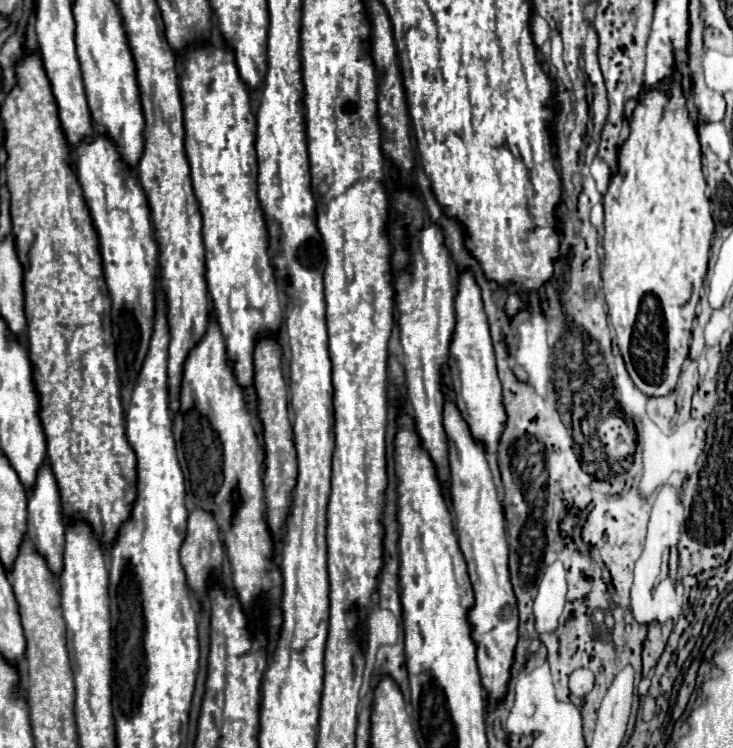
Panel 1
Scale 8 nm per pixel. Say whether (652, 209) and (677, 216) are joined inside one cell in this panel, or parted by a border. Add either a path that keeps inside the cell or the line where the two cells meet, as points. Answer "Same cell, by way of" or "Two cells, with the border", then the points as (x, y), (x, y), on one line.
Same cell, by way of (665, 214)

